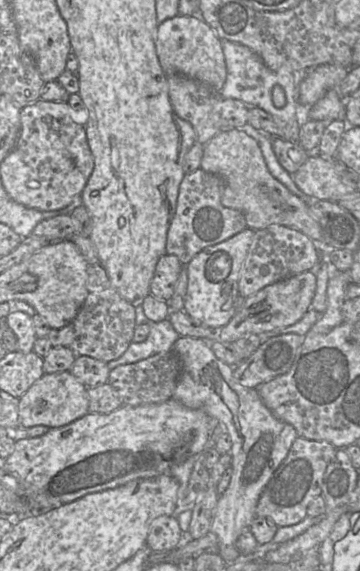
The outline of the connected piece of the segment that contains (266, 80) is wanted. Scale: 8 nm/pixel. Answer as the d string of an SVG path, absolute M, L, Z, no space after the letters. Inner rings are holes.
M222 39L222 50L225 57L227 76L226 81L220 90L221 98L237 99L250 107L257 107L277 117L286 123L283 139L290 142L298 142L299 129L303 124L301 119L301 107L298 103L298 84L301 74L305 72L277 72L269 69L261 58L247 46ZM279 85L286 94L286 104L277 108L272 101L273 88Z

